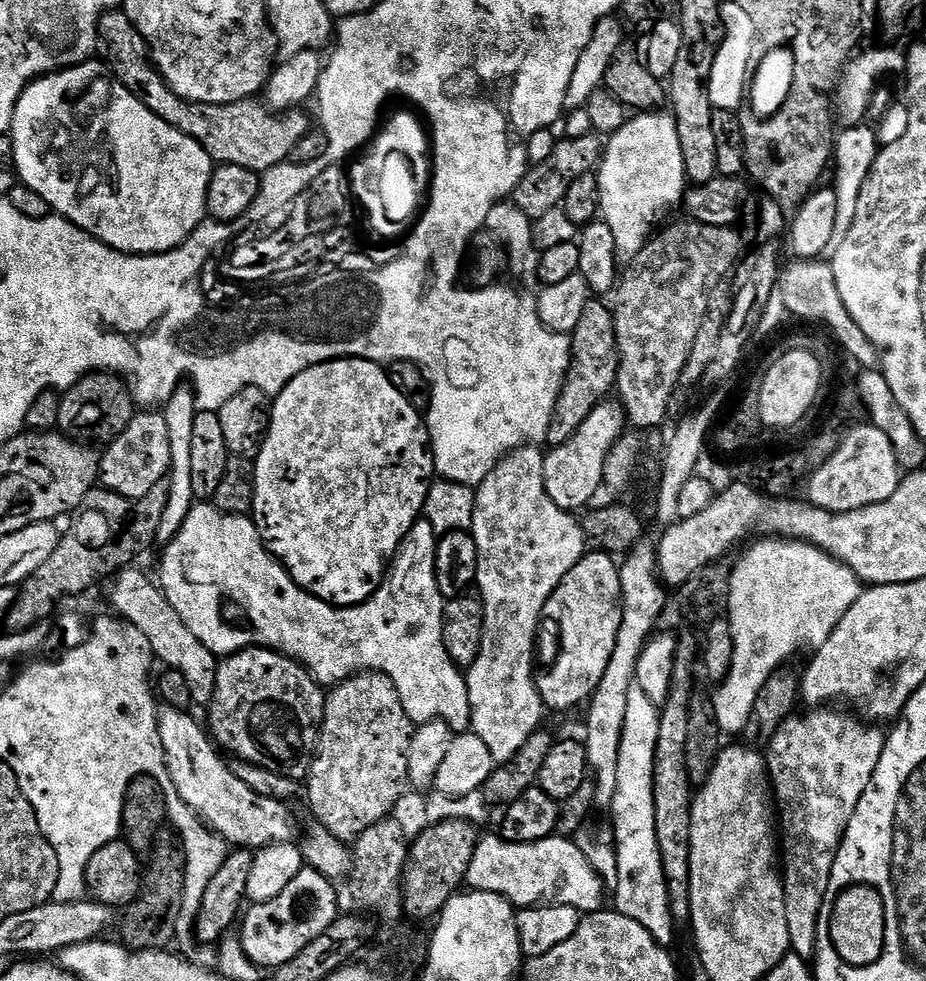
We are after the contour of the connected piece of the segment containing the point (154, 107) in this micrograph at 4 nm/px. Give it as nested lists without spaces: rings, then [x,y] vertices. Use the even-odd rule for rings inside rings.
[[[122,10],[101,13],[100,21],[96,26],[96,35],[102,52],[104,48],[103,59],[110,65],[116,79],[123,82],[150,111],[158,114],[158,118],[162,118],[170,126],[182,130],[182,134],[197,140],[209,152],[217,165],[246,166],[250,170],[263,174],[285,163],[291,157],[294,146],[298,146],[300,139],[310,130],[308,116],[304,110],[273,111],[266,103],[256,98],[233,104],[192,104],[186,98],[182,98],[161,76],[160,69],[152,63],[145,42],[140,37],[140,32]]]

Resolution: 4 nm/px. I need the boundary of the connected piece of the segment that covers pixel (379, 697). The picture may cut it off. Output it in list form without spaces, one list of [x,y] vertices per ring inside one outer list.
[[[359,672],[356,676],[351,676],[349,680],[335,685],[327,693],[324,701],[324,723],[320,726],[320,737],[316,740],[316,750],[312,758],[312,769],[306,777],[306,796],[308,792],[308,804],[312,807],[312,812],[316,815],[315,823],[326,829],[330,834],[334,834],[345,842],[355,841],[356,837],[362,835],[370,826],[387,819],[393,815],[392,807],[400,800],[404,788],[408,784],[408,755],[410,754],[410,742],[414,725],[412,719],[406,714],[402,706],[402,698],[396,689],[396,683],[384,672]]]

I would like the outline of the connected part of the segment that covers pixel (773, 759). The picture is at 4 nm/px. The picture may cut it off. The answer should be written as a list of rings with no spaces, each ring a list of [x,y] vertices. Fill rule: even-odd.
[[[816,706],[789,716],[766,746],[768,775],[779,801],[778,832],[782,837],[782,875],[791,951],[806,961],[816,955],[818,922],[834,858],[846,826],[854,818],[854,810],[862,794],[866,794],[874,770],[878,770],[878,758],[882,758],[886,739],[885,729],[880,729],[883,727],[869,726],[863,719],[855,720],[834,709]]]

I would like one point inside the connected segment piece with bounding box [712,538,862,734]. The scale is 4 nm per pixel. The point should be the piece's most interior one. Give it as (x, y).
(784, 594)

